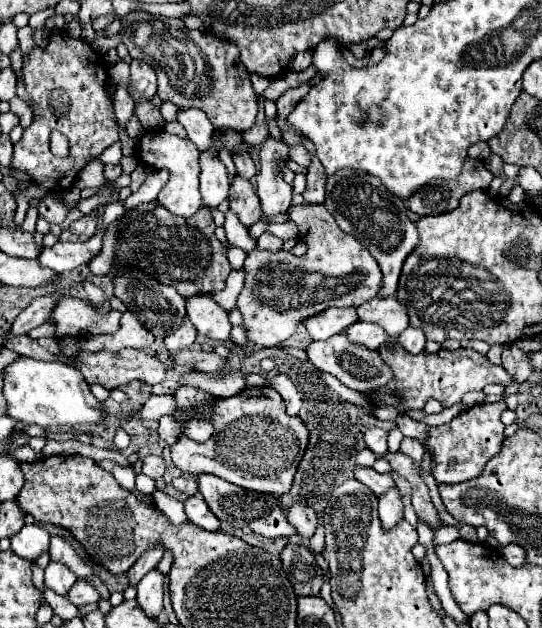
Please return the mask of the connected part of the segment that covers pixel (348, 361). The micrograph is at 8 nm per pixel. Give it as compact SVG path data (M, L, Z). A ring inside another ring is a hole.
M333 335L325 341L313 341L307 347L307 355L315 367L319 367L325 373L335 375L345 387L359 391L359 393L371 393L373 389L379 389L381 385L387 385L393 379L393 369L381 361L381 353L369 351L363 345L353 345L345 339L345 335Z

